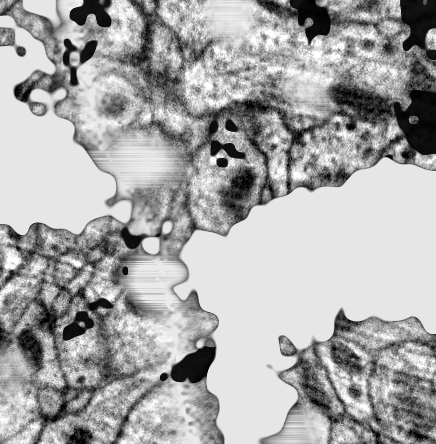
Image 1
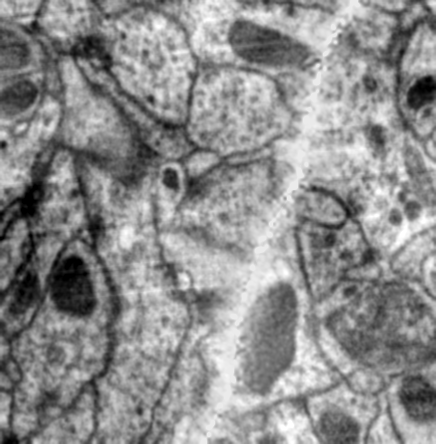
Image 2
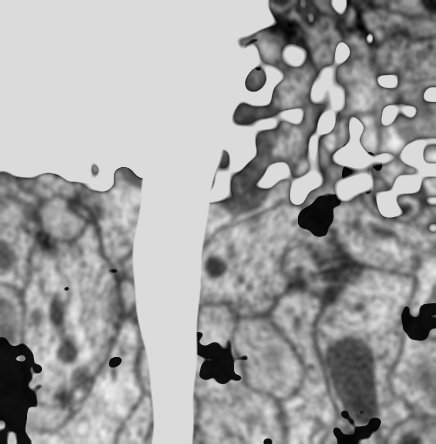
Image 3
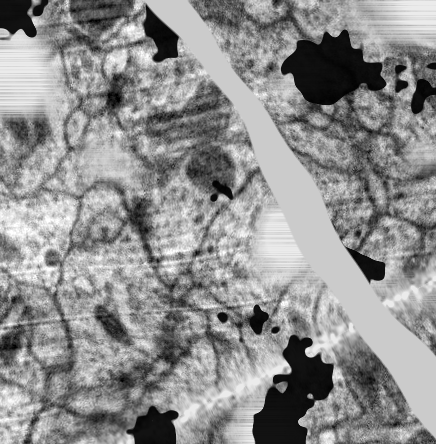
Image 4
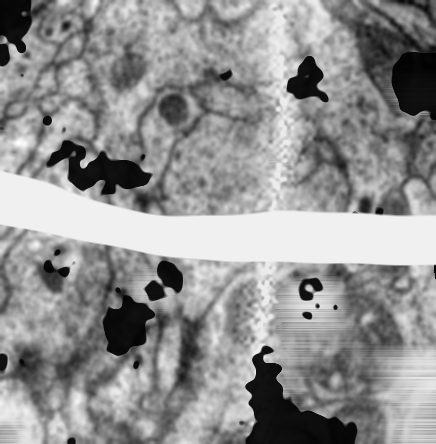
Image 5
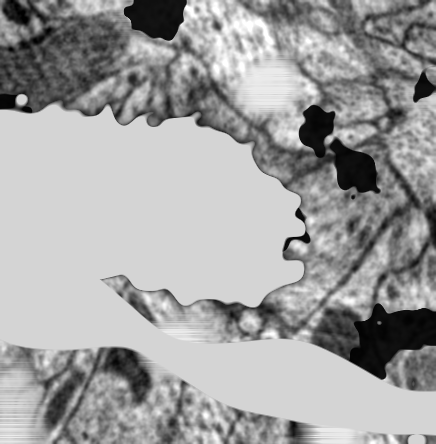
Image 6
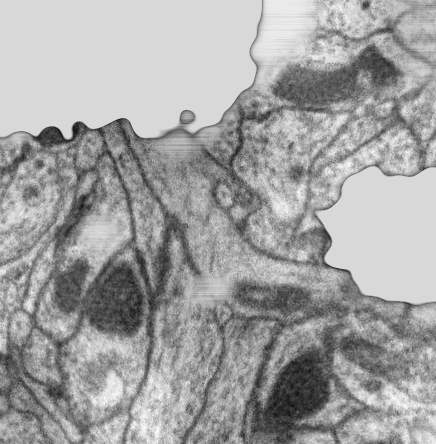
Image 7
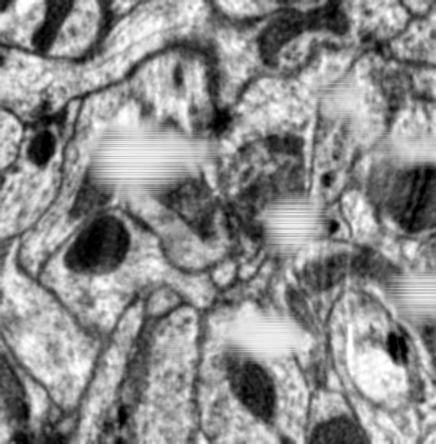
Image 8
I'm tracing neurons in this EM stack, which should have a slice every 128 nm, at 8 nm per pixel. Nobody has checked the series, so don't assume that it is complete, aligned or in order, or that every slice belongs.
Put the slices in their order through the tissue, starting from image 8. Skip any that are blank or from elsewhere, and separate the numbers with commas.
8, 1, 7, 2, 6, 5, 4, 3

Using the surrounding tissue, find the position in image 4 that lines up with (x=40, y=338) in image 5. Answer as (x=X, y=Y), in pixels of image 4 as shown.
(x=100, y=368)

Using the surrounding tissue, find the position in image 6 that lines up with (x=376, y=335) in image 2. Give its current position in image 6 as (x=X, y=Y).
(x=435, y=382)

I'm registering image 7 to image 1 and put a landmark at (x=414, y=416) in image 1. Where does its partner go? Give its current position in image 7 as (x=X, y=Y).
(x=423, y=384)

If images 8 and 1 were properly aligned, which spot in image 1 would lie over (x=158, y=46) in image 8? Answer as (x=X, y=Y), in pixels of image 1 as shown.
(x=229, y=96)

